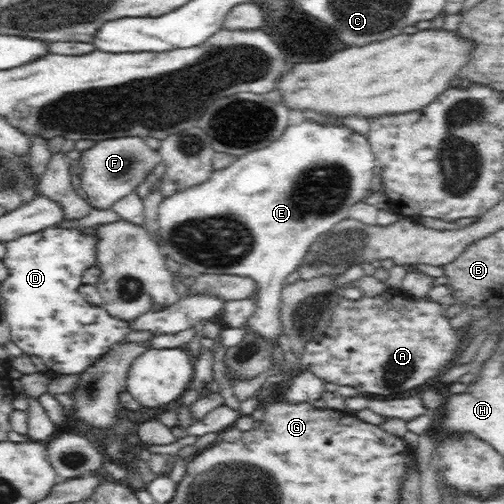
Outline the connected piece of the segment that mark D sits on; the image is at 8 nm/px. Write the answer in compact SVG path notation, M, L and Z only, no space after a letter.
M47 228L40 232L25 234L5 243L7 251L2 261L9 275L1 284L5 303L5 316L11 330L11 341L26 355L39 356L43 364L54 374L80 374L96 362L98 356L106 354L113 344L124 340L133 328L131 321L120 320L106 312L102 306L90 305L79 293L83 285L83 272L97 266L97 236L84 234L80 228Z

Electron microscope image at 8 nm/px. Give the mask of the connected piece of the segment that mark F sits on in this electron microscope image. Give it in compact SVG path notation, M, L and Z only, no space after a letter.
M132 134L124 138L97 141L93 147L84 149L78 160L82 173L80 188L86 192L87 202L98 210L110 210L121 198L134 192L152 170L163 163L162 156L148 148L143 137Z

